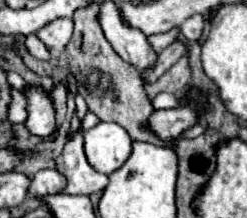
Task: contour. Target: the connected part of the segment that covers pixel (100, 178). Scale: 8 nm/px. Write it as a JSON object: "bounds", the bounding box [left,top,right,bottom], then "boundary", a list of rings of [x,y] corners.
{"bounds":[57,134,107,196],"boundary":[[[75,134],[69,138],[69,142],[65,144],[63,152],[59,154],[57,162],[57,170],[61,174],[65,174],[65,178],[69,180],[65,194],[83,194],[89,196],[93,192],[101,192],[107,186],[107,176],[93,170],[85,158],[83,152],[83,134]]]}

